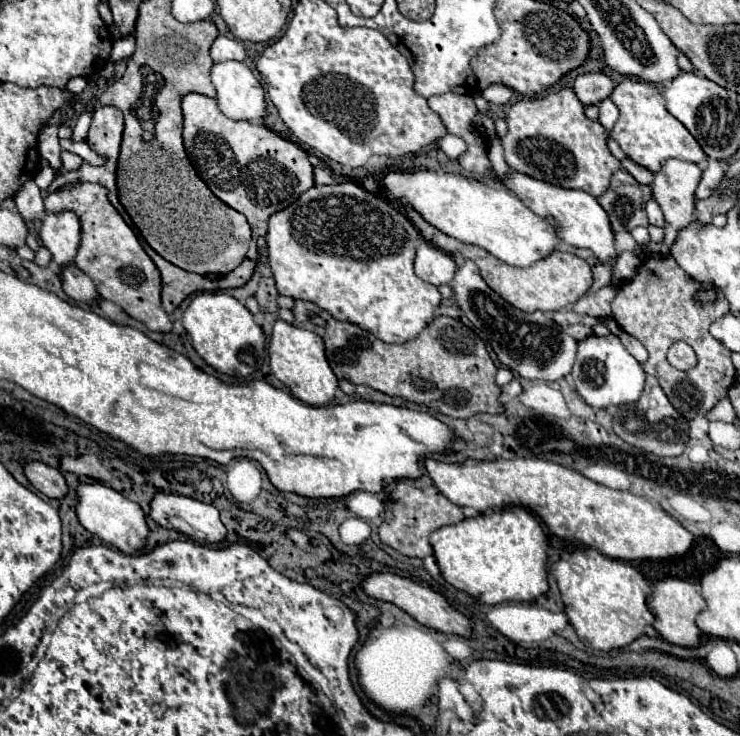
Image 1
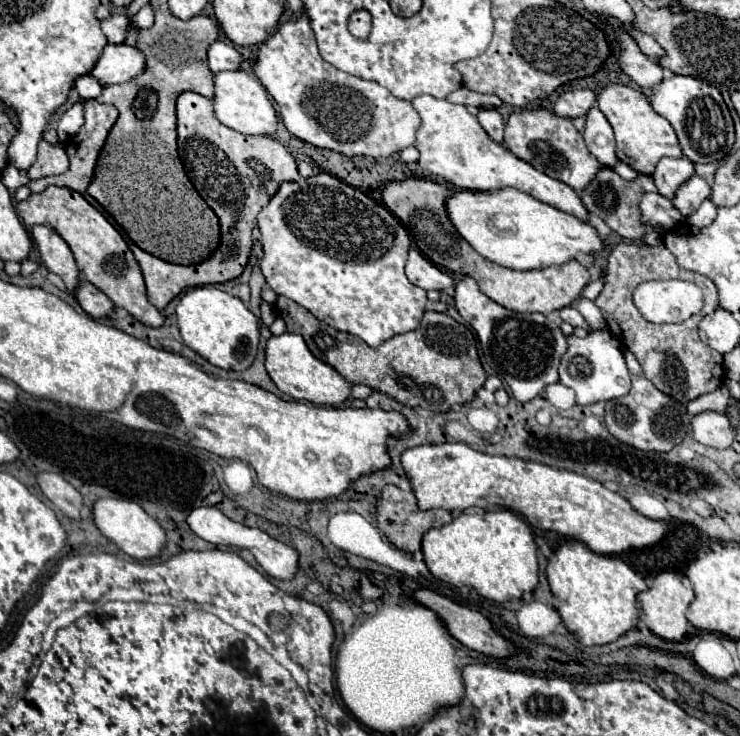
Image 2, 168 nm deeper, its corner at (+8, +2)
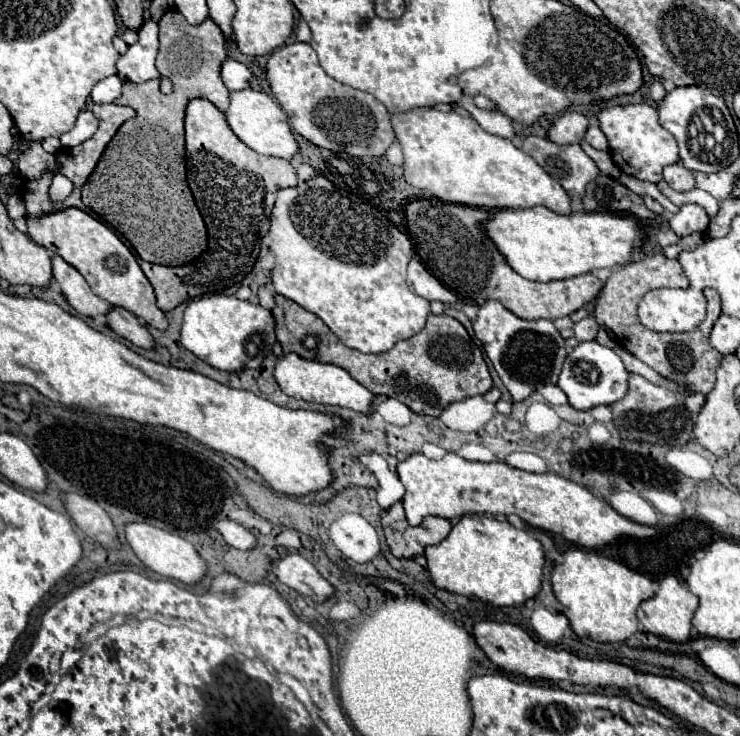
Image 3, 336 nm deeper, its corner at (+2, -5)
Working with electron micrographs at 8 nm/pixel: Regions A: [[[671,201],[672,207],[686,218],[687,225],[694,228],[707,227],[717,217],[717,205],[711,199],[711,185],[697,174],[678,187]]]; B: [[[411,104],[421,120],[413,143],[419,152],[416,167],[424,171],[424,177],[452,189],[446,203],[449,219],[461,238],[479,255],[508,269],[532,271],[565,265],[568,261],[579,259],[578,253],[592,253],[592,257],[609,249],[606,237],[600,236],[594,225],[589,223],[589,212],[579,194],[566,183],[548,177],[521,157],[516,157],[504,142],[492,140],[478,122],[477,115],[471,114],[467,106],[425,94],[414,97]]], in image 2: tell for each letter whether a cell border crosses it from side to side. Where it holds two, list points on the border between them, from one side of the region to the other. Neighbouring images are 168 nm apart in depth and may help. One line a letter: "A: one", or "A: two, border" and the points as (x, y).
A: two, border (710, 198), (706, 198), (696, 210), (685, 217)
B: two, border (452, 189), (494, 190), (511, 187), (529, 193), (539, 200), (588, 221)

